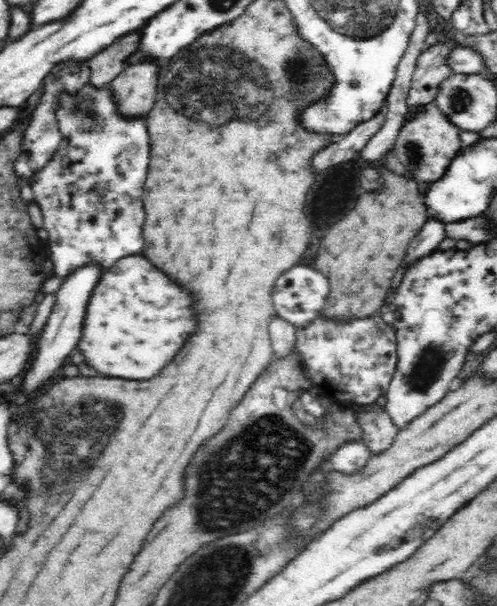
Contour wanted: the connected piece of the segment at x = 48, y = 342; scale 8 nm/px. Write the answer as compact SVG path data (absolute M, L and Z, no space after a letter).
M95 264L85 265L84 268L76 269L75 272L63 277L61 287L54 293L57 296L57 301L53 305L49 320L47 320L39 335L31 337L31 344L35 344L37 353L34 355L35 358L29 370L24 373L25 379L23 379L23 383L18 388L22 389L23 393L29 393L27 397L35 397L35 393L43 387L43 383L49 381L55 375L55 372L65 365L67 357L77 347L77 343L81 339L81 333L83 333L87 301L89 301L93 289L95 289L99 277L101 277L101 273L99 273L99 267Z

